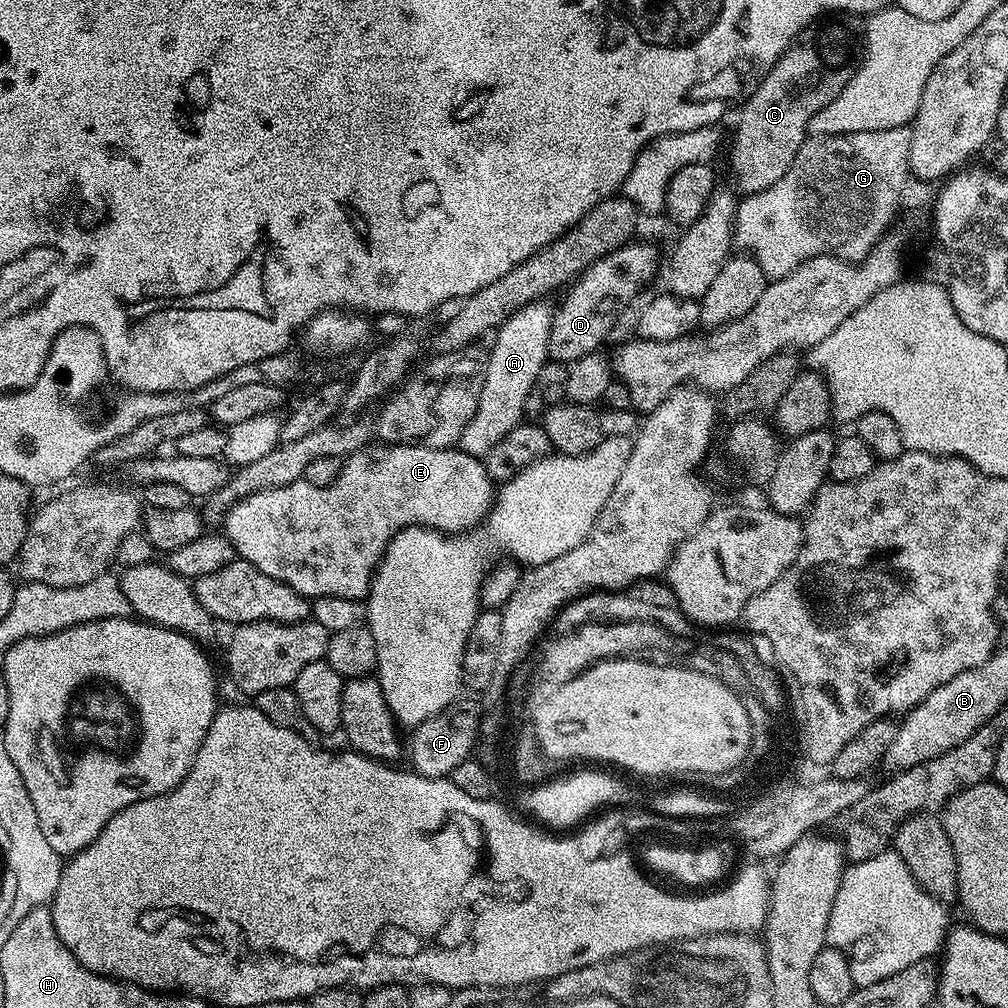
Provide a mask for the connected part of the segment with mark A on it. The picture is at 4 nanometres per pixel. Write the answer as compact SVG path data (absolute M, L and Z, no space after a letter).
M533 302L512 313L495 329L496 341L493 342L492 349L486 352L478 410L460 435L458 447L461 452L469 452L471 456L481 458L487 456L494 442L501 440L516 424L525 419L526 394L530 394L534 378L538 378L548 360L552 314L553 309L547 308L544 302Z

